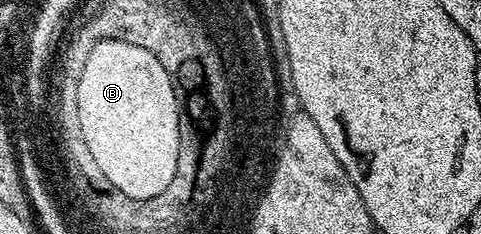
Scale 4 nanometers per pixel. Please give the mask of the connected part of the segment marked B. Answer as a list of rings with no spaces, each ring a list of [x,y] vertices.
[[[121,39],[98,42],[89,52],[80,83],[74,86],[73,98],[77,102],[81,132],[84,133],[89,152],[97,160],[97,168],[101,168],[116,191],[119,189],[127,200],[140,200],[157,196],[168,187],[177,171],[181,147],[181,105],[175,98],[170,75],[152,52],[135,44],[122,42]]]

